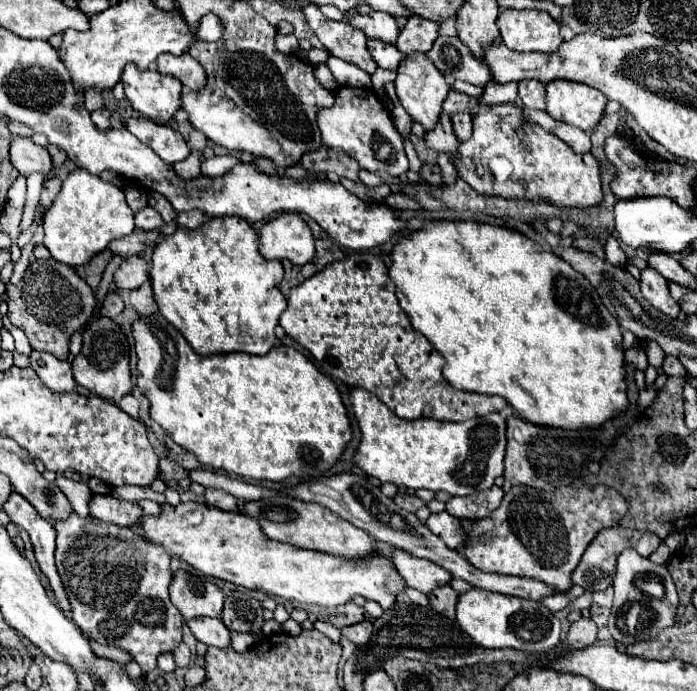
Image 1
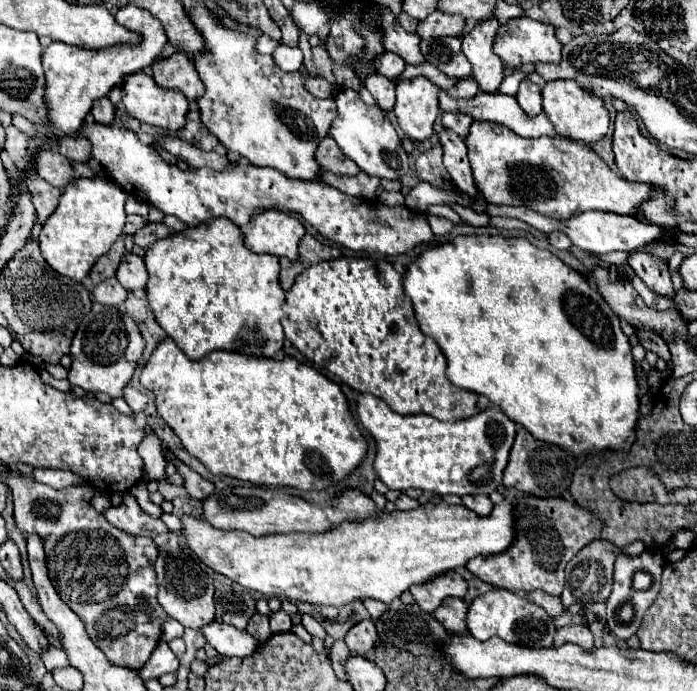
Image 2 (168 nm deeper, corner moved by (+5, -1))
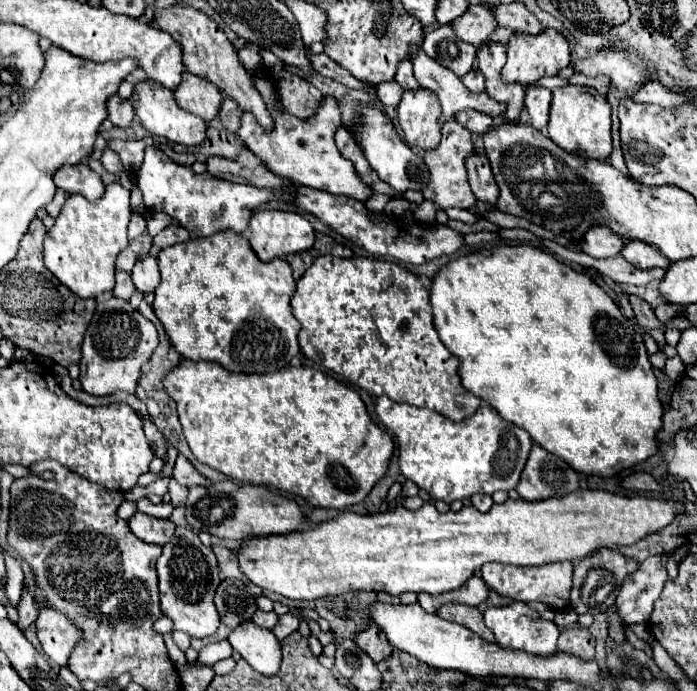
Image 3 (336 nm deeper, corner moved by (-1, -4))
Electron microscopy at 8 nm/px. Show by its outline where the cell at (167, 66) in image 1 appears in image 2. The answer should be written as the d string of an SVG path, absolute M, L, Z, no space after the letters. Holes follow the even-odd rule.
M178 52L166 60L158 60L152 70L158 86L180 90L190 102L196 102L204 94L204 84L194 68L194 62L186 54Z

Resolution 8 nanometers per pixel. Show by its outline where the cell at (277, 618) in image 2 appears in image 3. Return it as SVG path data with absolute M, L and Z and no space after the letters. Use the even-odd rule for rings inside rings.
M286 613L286 615L280 617L280 621L278 621L276 627L272 629L272 633L274 633L278 639L284 639L284 637L288 637L290 633L294 633L294 631L298 629L298 625L300 625L300 619L298 619L296 615L292 615L292 613Z

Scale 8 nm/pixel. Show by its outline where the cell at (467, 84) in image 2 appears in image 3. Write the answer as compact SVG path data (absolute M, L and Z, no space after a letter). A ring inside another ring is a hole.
M472 69L468 71L464 77L462 77L462 83L472 91L472 93L482 93L484 91L484 79L482 79L482 73Z

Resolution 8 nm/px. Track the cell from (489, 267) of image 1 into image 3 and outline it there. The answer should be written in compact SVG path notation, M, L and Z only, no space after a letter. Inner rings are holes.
M502 245L492 249L480 249L470 255L462 255L456 261L450 261L444 265L434 277L430 287L430 305L434 315L434 327L440 335L440 341L450 349L452 355L460 359L460 381L462 385L486 401L490 407L502 415L502 419L526 429L530 437L544 447L546 451L562 457L574 471L580 471L584 475L598 475L598 477L614 477L616 473L634 467L636 463L644 463L648 457L656 453L656 441L654 435L662 427L662 405L658 399L658 381L652 373L652 365L648 361L648 353L644 351L642 335L636 333L628 317L624 317L618 309L618 305L600 289L590 275L574 271L570 265L558 261L552 253L530 247L530 245Z

